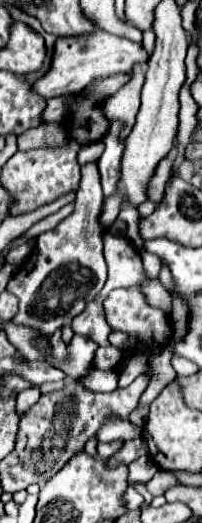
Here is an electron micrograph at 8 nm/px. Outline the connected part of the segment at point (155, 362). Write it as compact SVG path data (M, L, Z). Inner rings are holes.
M163 349L159 354L149 358L148 363L153 376L148 387L143 392L138 406L151 404L159 396L160 392L175 379L176 372L171 365L171 356L172 354L168 350Z

